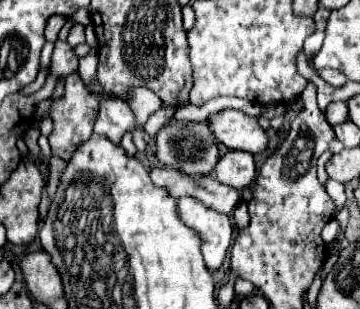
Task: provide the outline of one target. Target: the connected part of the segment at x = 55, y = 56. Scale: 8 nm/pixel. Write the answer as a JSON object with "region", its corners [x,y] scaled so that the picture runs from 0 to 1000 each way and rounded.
{"region":[[[153,133],[153,159],[147,159],[139,236],[128,256],[125,282],[103,301],[103,333],[125,327],[142,314],[147,288],[153,288],[153,269],[158,269],[158,249],[186,249],[197,236],[217,227],[219,191],[208,172],[203,172],[203,152],[186,139],[186,133]]]}

